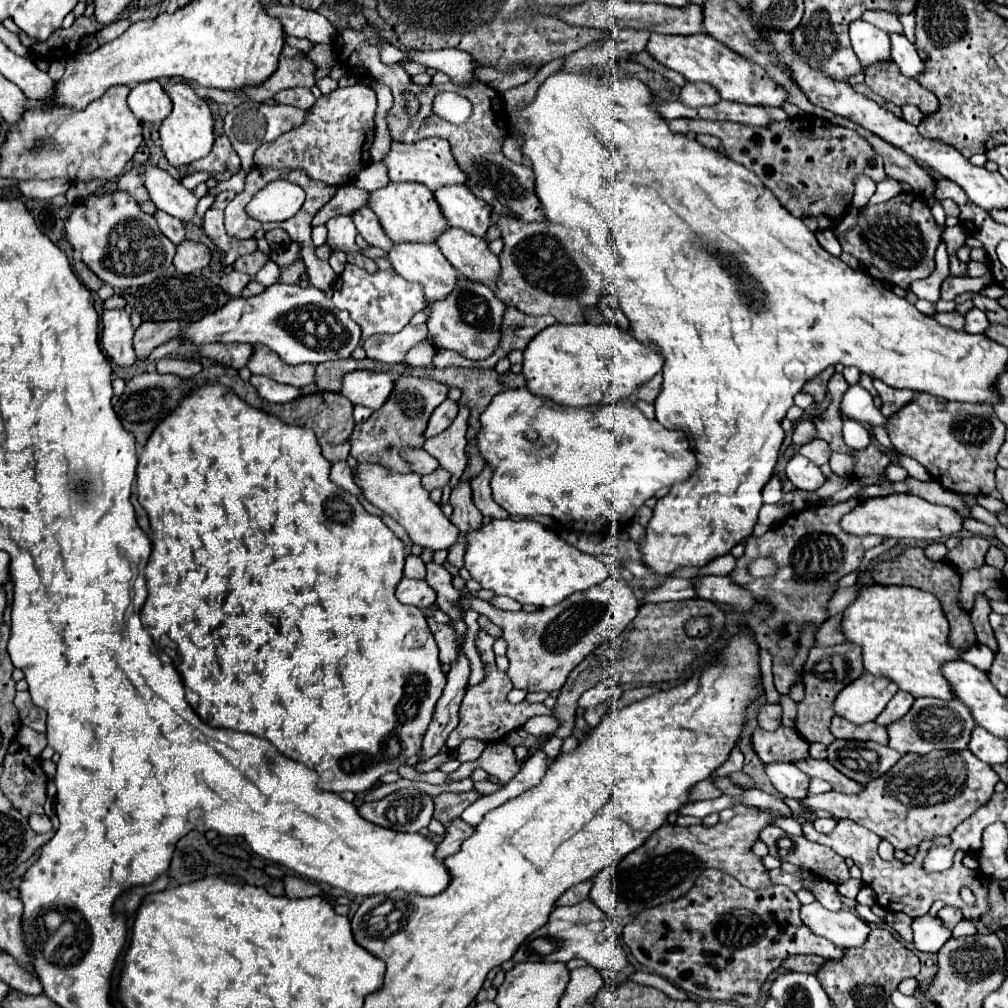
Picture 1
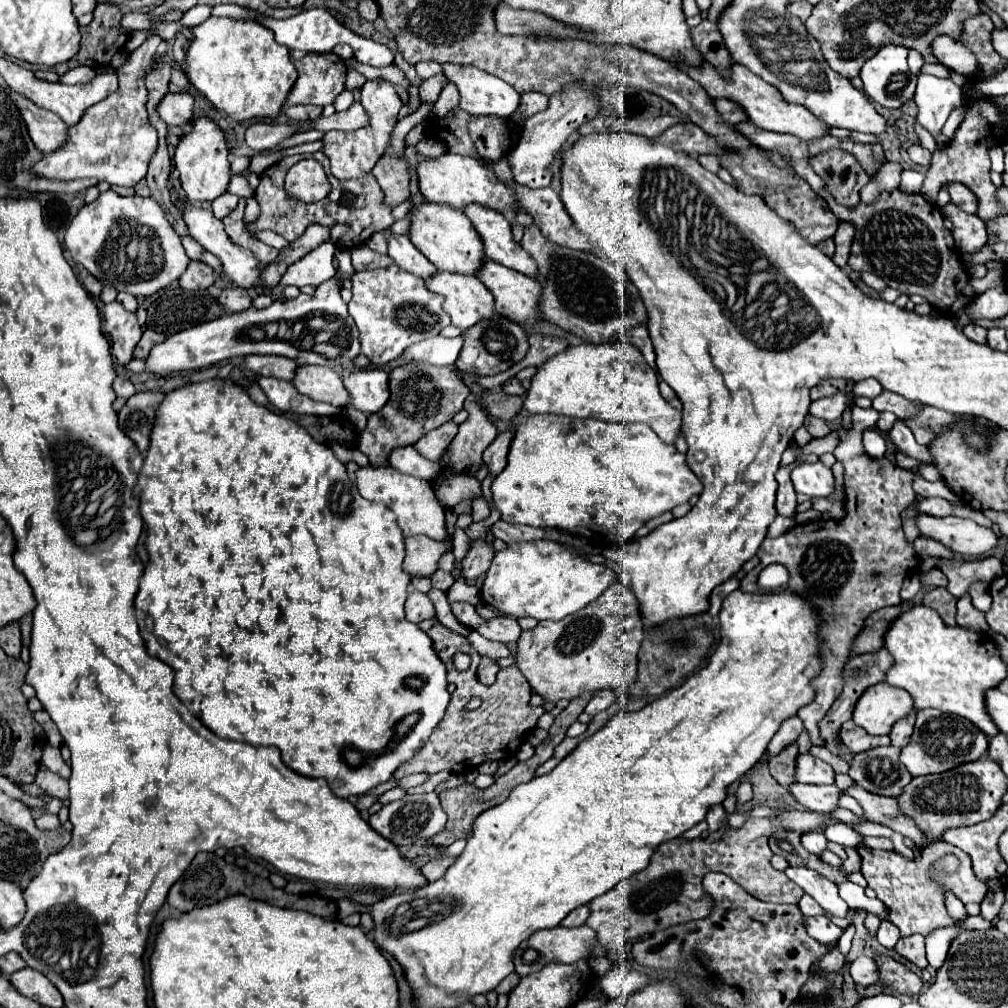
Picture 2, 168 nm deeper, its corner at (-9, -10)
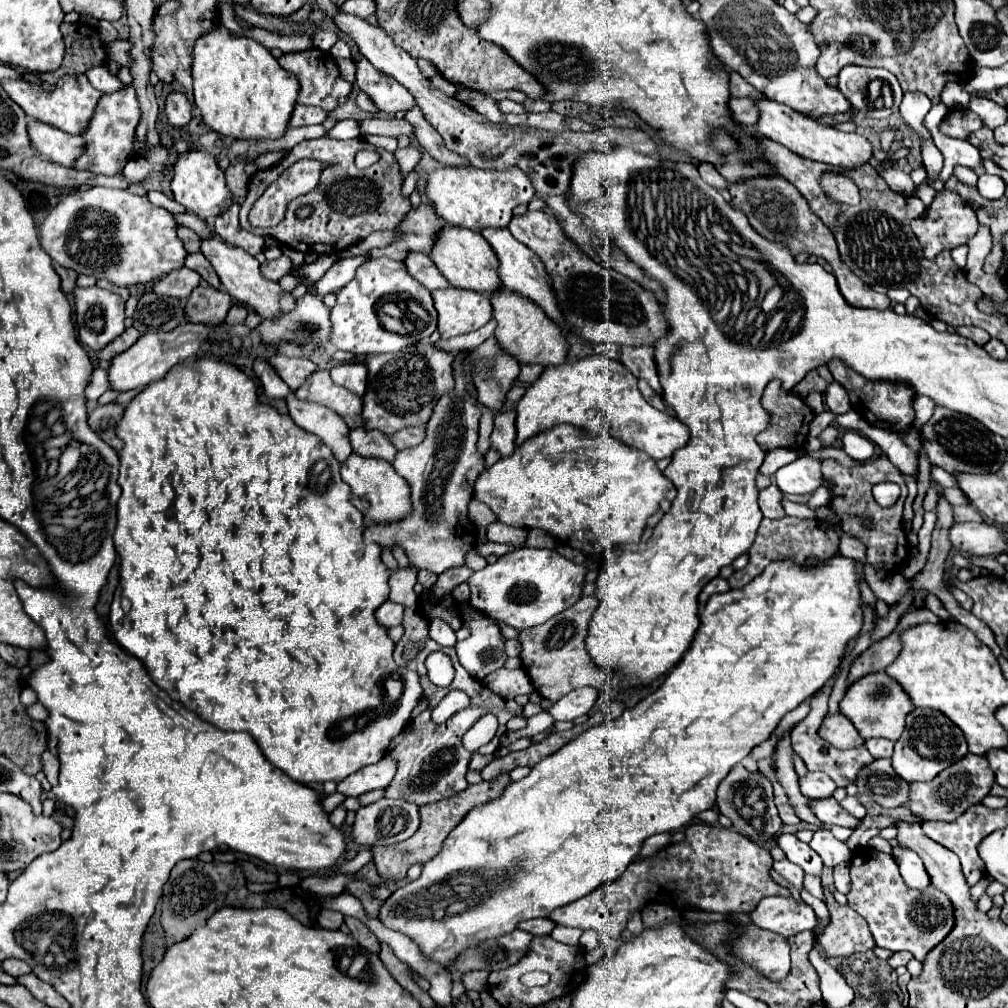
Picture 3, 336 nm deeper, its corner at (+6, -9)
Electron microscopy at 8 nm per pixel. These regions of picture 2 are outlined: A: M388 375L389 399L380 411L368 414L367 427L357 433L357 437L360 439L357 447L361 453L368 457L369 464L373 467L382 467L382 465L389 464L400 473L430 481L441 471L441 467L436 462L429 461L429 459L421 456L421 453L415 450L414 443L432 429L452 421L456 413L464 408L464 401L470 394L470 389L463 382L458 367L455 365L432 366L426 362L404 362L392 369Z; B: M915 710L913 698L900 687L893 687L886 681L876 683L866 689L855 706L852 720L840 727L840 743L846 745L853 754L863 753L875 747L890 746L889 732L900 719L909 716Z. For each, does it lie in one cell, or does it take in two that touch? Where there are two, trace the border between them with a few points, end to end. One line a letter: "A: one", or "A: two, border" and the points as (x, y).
A: two, border (413, 446), (410, 444), (396, 446), (388, 454), (388, 463)
B: two, border (852, 721), (873, 735), (887, 735)

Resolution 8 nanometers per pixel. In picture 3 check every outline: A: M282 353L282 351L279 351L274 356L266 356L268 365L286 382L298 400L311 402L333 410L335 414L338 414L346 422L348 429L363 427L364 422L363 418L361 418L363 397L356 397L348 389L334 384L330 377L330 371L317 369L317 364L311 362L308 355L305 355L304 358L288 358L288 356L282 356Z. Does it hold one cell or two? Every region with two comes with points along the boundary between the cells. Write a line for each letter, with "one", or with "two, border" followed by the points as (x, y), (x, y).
A: two, border (316, 370), (303, 381), (292, 390)

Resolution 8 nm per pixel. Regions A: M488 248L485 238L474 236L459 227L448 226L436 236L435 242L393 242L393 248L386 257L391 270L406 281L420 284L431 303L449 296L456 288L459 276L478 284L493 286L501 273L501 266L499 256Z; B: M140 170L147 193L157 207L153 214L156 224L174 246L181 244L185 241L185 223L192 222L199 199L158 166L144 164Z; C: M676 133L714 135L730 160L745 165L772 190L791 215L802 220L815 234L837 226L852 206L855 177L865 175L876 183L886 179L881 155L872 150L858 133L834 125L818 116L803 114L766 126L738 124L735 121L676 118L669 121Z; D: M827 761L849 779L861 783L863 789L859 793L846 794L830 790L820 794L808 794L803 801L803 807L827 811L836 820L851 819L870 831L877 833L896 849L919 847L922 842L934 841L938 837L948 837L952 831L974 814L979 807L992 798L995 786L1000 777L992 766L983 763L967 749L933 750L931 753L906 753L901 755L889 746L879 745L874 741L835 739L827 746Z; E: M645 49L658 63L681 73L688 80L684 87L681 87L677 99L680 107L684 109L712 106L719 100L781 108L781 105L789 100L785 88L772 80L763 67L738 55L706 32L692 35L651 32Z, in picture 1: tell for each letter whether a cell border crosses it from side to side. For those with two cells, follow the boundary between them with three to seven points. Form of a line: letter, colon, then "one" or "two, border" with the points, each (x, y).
A: two, border (435, 242), (439, 251), (461, 275)
B: two, border (157, 208), (171, 215), (185, 222)
C: one
D: two, border (903, 756), (881, 775), (863, 786)
E: two, border (688, 82), (702, 81), (710, 84), (717, 91), (721, 99)

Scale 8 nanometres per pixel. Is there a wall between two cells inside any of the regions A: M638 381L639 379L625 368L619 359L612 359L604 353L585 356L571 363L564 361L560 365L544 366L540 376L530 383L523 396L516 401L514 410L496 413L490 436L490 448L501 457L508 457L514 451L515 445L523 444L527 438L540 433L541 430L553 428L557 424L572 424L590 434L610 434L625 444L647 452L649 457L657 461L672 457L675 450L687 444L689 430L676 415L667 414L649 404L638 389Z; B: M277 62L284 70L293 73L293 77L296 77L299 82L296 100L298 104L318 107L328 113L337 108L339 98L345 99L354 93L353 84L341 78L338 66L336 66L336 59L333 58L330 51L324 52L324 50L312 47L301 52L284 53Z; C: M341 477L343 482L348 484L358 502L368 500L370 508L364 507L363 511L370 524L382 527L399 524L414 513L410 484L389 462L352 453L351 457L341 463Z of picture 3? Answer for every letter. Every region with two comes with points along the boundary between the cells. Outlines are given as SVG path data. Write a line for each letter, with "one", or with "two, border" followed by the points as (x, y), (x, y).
A: two, border (514, 410), (515, 427), (515, 444)
B: one
C: one

